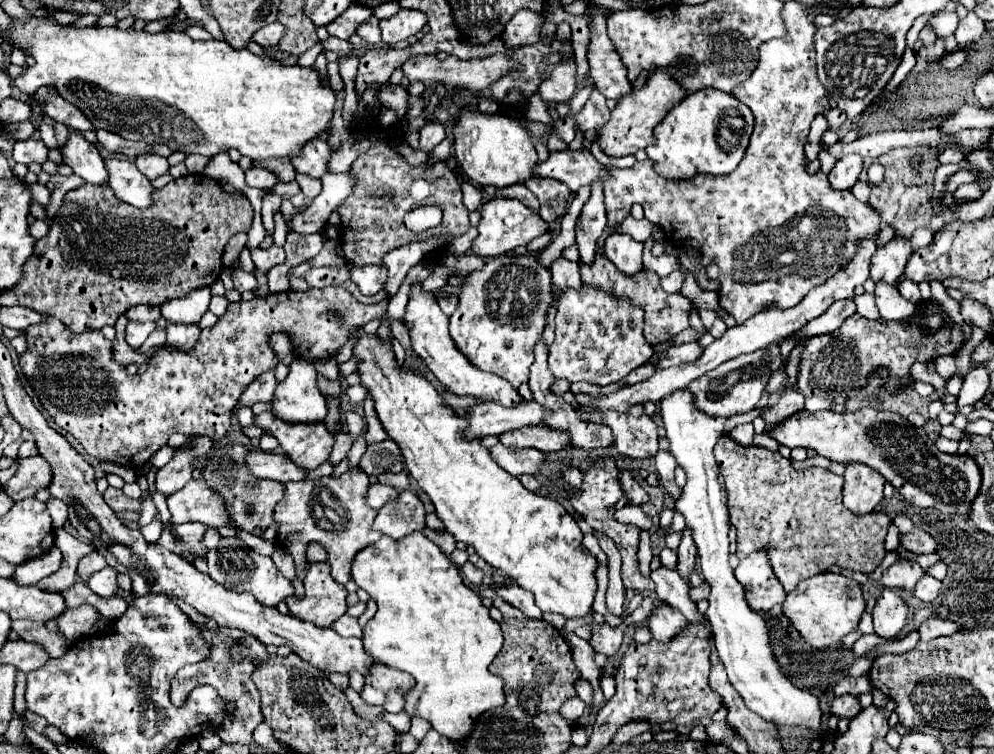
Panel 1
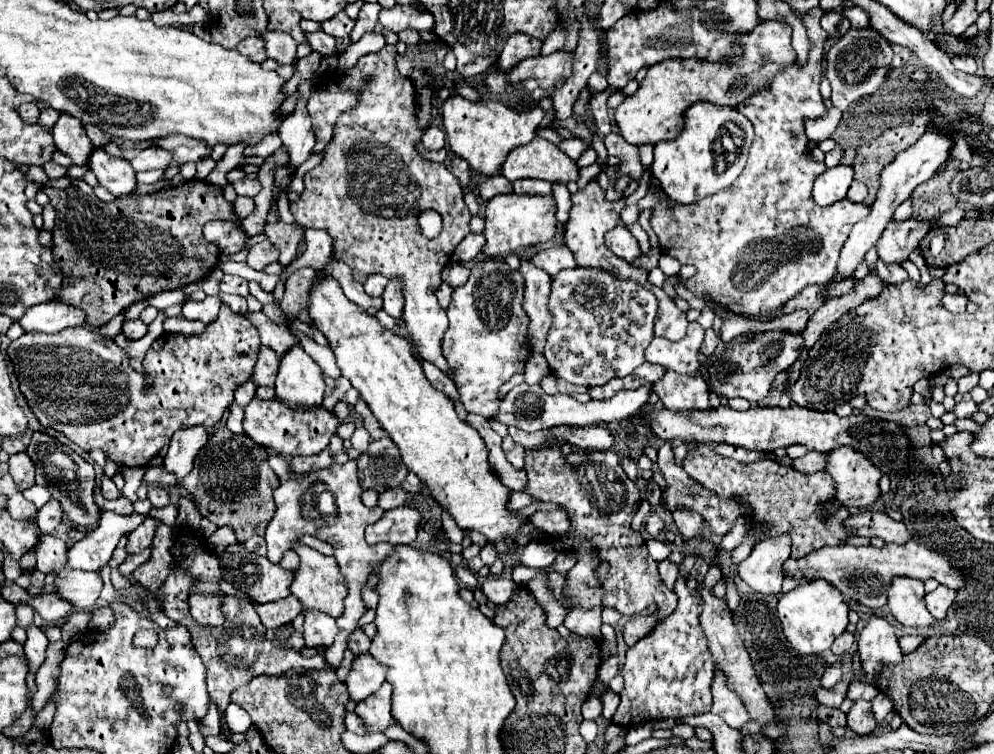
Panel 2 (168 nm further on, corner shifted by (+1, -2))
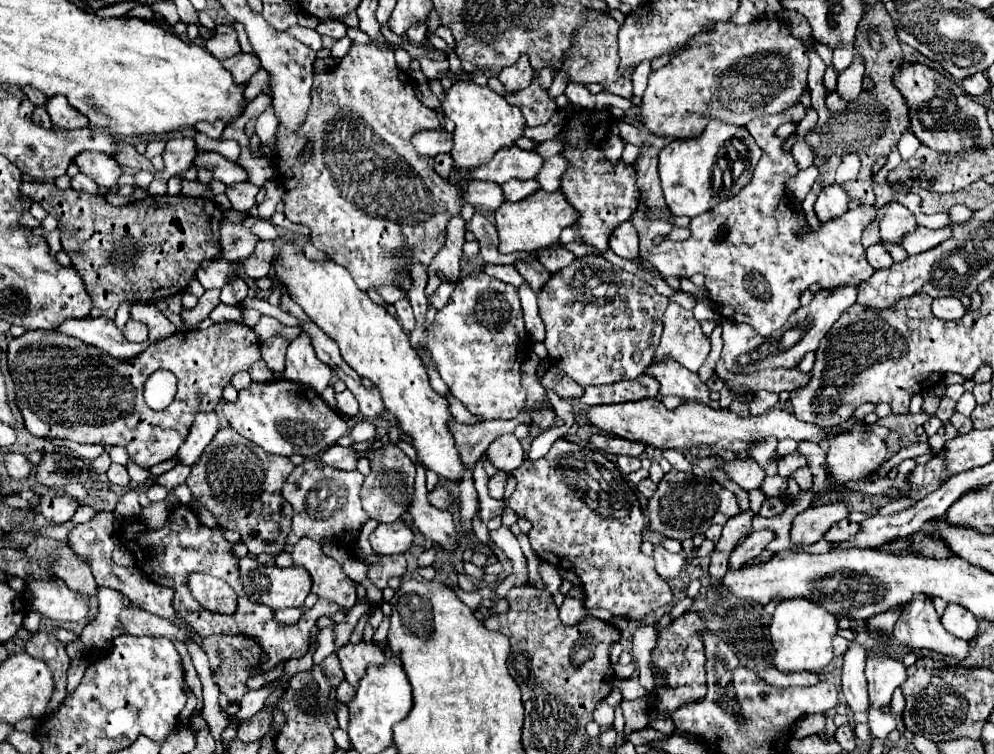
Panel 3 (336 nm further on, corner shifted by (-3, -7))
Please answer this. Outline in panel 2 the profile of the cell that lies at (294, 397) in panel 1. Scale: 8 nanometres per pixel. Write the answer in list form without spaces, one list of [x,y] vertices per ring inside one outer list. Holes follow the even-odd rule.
[[[294,346],[280,362],[276,378],[276,400],[288,408],[322,406],[324,378],[320,366],[302,350]]]

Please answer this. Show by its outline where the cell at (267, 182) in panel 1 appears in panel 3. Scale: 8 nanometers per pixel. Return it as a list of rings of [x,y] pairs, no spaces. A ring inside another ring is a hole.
[[[234,183],[226,187],[226,197],[236,211],[250,211],[256,205],[256,193],[258,187],[252,183]]]

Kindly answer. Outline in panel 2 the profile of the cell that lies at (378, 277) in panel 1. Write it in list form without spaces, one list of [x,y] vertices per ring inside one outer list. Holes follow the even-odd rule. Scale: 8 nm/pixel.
[[[372,274],[372,276],[368,276],[368,280],[364,282],[364,290],[366,290],[368,296],[382,296],[382,290],[384,290],[386,282],[388,282],[386,276],[382,276],[382,274]]]

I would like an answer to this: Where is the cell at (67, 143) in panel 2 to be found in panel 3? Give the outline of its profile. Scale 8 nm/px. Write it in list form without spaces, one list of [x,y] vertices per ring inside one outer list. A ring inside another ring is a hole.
[[[64,95],[48,97],[46,107],[48,107],[48,115],[50,115],[52,123],[60,129],[84,129],[84,127],[88,127],[88,119],[82,113],[76,113],[76,109],[72,109],[72,105],[68,105]]]

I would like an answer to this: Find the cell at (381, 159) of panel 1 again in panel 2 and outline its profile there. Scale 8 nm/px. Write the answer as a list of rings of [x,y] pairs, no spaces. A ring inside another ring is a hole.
[[[384,46],[384,48],[378,50],[378,52],[372,52],[372,54],[362,56],[362,58],[358,60],[358,64],[356,64],[346,76],[336,76],[336,80],[338,80],[342,86],[346,86],[348,90],[362,90],[360,102],[356,104],[356,108],[352,108],[350,112],[344,112],[344,114],[338,118],[338,122],[336,122],[336,126],[334,126],[334,136],[332,136],[328,148],[324,150],[324,160],[322,160],[322,164],[318,164],[318,168],[310,170],[310,172],[304,176],[304,186],[306,186],[306,188],[304,188],[304,192],[300,194],[300,200],[298,200],[296,204],[290,204],[290,210],[292,210],[294,218],[296,218],[296,222],[302,224],[304,228],[324,228],[324,230],[328,230],[328,234],[330,234],[332,240],[334,240],[334,244],[332,244],[332,246],[334,246],[334,256],[352,268],[352,276],[354,276],[356,282],[364,282],[366,276],[368,276],[368,274],[374,274],[374,272],[384,274],[384,276],[390,276],[390,278],[392,278],[392,276],[402,276],[402,278],[404,278],[404,310],[402,310],[402,318],[404,318],[404,322],[408,324],[410,342],[412,342],[412,346],[414,346],[414,350],[416,350],[416,354],[418,354],[420,360],[428,360],[430,364],[434,364],[436,368],[440,368],[444,374],[450,376],[450,374],[452,374],[452,368],[448,366],[448,360],[444,358],[442,346],[440,346],[440,344],[442,344],[442,336],[444,336],[444,332],[446,332],[446,328],[448,328],[448,316],[446,316],[446,312],[440,308],[440,304],[438,304],[434,292],[436,292],[436,288],[442,284],[440,272],[442,272],[444,266],[448,264],[448,260],[450,260],[450,256],[452,256],[452,250],[454,250],[454,248],[464,240],[464,236],[470,232],[470,226],[468,226],[468,224],[470,224],[470,212],[468,212],[468,208],[466,208],[466,204],[464,204],[464,192],[462,192],[462,188],[460,188],[458,178],[456,178],[444,164],[424,160],[424,158],[418,156],[418,152],[416,152],[416,144],[418,144],[418,140],[422,138],[422,130],[420,130],[418,124],[416,124],[416,120],[418,120],[418,118],[416,118],[416,88],[414,88],[412,80],[410,80],[410,78],[404,78],[404,76],[398,72],[398,68],[396,68],[396,46]],[[426,208],[438,210],[438,212],[442,214],[442,224],[444,224],[442,234],[436,236],[436,238],[432,238],[432,240],[420,236],[418,224],[416,224],[416,216],[418,216],[422,210],[426,210]]]

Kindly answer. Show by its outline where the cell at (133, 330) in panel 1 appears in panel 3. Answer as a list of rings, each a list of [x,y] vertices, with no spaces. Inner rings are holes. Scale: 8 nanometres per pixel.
[[[128,319],[128,323],[124,325],[124,337],[128,341],[136,341],[136,343],[142,343],[142,341],[148,341],[148,327],[140,321],[134,321],[134,319]]]

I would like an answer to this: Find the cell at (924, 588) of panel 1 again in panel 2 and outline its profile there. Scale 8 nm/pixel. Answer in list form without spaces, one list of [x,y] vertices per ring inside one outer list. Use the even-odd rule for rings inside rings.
[[[938,586],[934,592],[928,592],[924,596],[924,604],[932,616],[942,620],[946,616],[946,610],[952,606],[954,598],[956,598],[956,590],[948,586]]]

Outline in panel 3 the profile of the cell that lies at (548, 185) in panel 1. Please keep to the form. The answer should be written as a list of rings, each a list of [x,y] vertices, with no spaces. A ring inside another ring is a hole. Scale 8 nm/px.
[[[512,179],[512,181],[506,181],[504,185],[500,185],[502,191],[504,191],[504,201],[520,201],[528,195],[532,195],[534,191],[540,189],[540,185],[534,181],[534,179],[528,179],[528,181],[522,181],[522,179]]]

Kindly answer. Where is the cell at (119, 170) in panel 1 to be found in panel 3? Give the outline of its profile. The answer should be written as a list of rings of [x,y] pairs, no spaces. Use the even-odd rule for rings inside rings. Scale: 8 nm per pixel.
[[[82,151],[72,161],[74,161],[74,165],[78,165],[80,173],[88,175],[90,179],[94,179],[100,187],[114,189],[118,177],[122,175],[120,165],[116,161],[112,161],[112,157],[108,157],[104,153]]]

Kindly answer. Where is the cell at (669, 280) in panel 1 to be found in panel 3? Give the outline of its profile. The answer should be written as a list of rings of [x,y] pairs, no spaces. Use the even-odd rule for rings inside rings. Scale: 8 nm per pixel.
[[[794,105],[792,109],[786,109],[778,115],[768,117],[756,117],[756,121],[748,123],[748,133],[756,139],[758,147],[762,149],[762,157],[754,169],[752,181],[734,197],[734,201],[724,201],[724,205],[718,205],[712,209],[712,213],[704,213],[700,217],[694,217],[690,223],[692,237],[680,243],[674,243],[670,239],[664,239],[658,245],[641,245],[639,241],[640,259],[651,262],[664,278],[692,277],[694,273],[702,273],[706,283],[706,291],[714,307],[720,311],[722,317],[734,319],[740,323],[752,325],[760,335],[770,335],[778,331],[786,319],[800,307],[800,293],[808,289],[812,283],[820,283],[822,287],[832,285],[850,285],[860,283],[872,277],[874,269],[864,261],[864,247],[860,243],[860,235],[864,227],[872,221],[876,215],[876,209],[872,205],[864,205],[852,211],[846,211],[836,221],[822,223],[818,231],[812,231],[804,219],[804,213],[794,213],[788,207],[788,195],[784,191],[784,183],[798,173],[796,161],[790,153],[782,151],[784,139],[776,137],[774,131],[778,125],[788,121],[802,121],[804,119],[804,107]],[[804,229],[806,233],[798,237],[798,231]]]

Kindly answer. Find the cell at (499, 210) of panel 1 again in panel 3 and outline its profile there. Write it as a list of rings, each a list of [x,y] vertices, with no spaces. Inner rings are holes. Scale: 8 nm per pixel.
[[[538,189],[524,201],[516,203],[502,203],[496,211],[496,231],[500,235],[500,253],[514,253],[514,251],[540,251],[560,239],[562,229],[572,227],[578,221],[578,211],[566,201],[566,195],[558,189],[548,193]]]

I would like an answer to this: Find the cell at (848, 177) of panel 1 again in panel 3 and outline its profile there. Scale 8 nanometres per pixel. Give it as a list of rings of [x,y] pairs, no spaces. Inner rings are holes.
[[[828,185],[820,191],[816,203],[814,203],[814,211],[816,217],[824,223],[830,219],[840,217],[842,213],[848,211],[848,195],[840,185]]]

